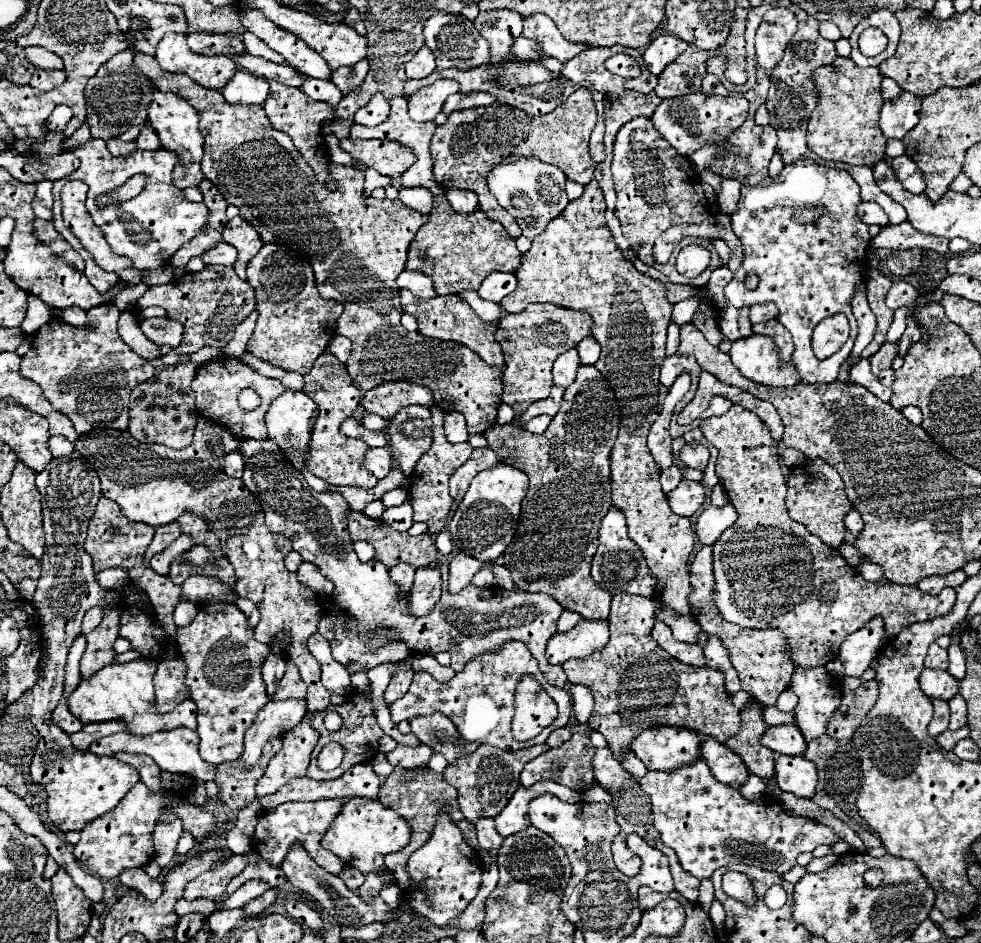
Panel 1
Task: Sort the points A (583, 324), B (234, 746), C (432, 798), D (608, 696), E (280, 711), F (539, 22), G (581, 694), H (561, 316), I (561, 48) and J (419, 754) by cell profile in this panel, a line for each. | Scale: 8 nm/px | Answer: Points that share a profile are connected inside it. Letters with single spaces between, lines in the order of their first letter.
A H
B
C
D
E
F I
G
J

